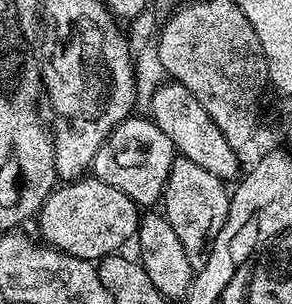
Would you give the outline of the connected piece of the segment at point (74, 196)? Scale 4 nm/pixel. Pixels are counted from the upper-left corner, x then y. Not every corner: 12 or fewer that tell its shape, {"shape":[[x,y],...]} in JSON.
{"shape":[[94,177],[56,186],[38,234],[98,261],[138,236],[139,204]]}

